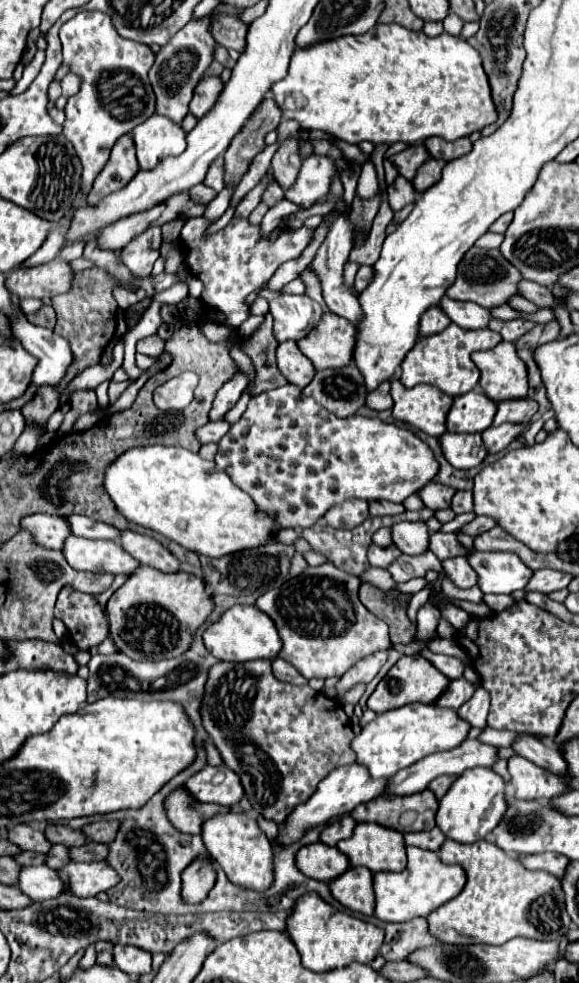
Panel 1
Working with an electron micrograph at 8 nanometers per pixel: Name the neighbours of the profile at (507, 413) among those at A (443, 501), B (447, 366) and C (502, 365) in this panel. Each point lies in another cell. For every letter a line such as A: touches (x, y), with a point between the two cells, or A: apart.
A: apart
B: apart
C: touches (511, 399)

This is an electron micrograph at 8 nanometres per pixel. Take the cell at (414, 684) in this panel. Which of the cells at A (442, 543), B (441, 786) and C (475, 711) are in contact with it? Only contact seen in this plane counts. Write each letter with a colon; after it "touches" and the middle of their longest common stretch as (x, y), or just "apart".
A: apart
B: apart
C: apart

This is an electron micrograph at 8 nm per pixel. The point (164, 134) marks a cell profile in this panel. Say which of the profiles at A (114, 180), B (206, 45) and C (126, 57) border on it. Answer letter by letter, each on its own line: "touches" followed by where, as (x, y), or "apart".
A: touches (135, 150)
B: touches (167, 117)
C: touches (142, 122)

